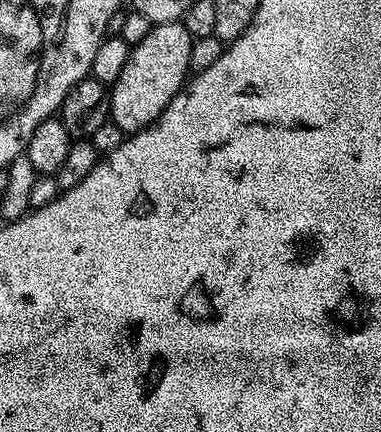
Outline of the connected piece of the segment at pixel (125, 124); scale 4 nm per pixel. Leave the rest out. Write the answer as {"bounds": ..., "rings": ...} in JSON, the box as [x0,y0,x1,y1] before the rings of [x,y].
{"bounds":[107,20,193,135],"rings":[[[180,20],[153,25],[151,32],[131,47],[127,64],[123,64],[123,72],[119,72],[119,80],[113,82],[107,94],[109,117],[126,135],[147,128],[186,85],[193,39],[184,21]]]}

